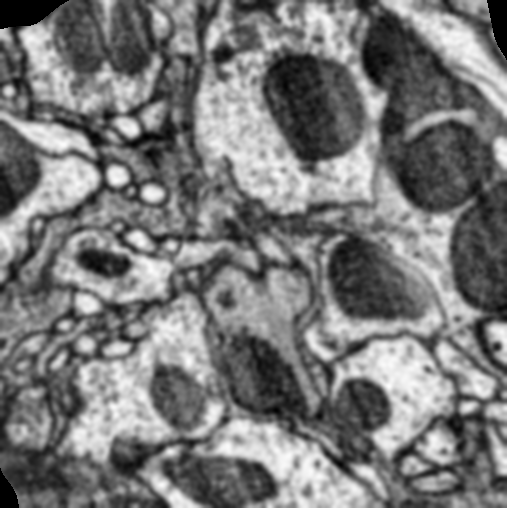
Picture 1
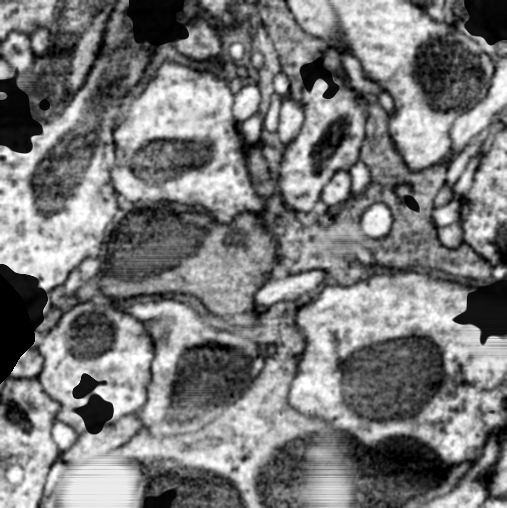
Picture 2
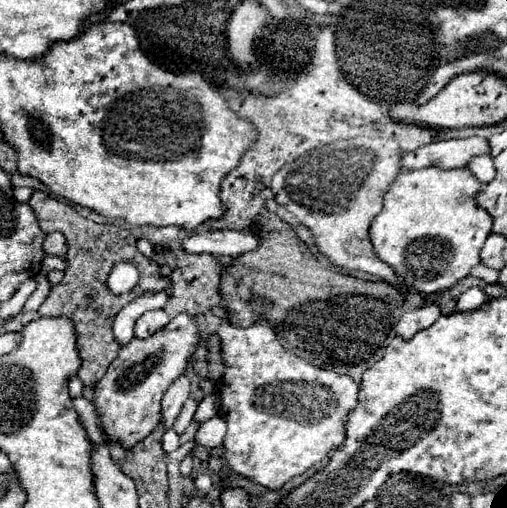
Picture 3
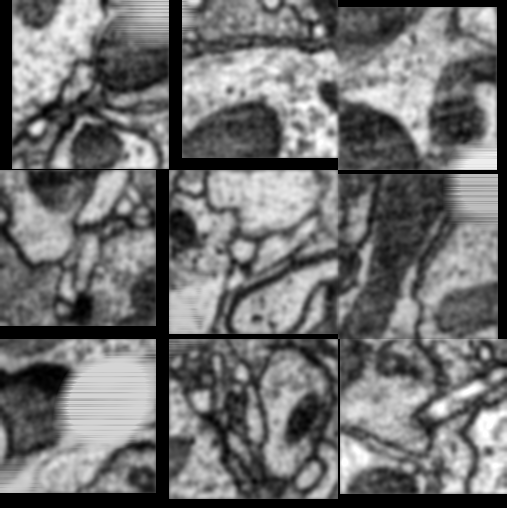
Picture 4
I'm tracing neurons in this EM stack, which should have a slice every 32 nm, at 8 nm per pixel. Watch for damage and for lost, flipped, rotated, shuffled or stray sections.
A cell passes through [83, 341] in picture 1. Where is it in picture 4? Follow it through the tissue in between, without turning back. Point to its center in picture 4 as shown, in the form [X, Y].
[203, 399]

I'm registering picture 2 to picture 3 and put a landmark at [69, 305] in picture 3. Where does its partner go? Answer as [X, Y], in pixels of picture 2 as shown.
[419, 180]

